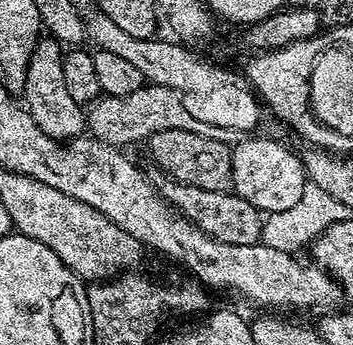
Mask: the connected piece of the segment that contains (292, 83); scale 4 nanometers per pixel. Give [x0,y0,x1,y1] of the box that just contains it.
[245,34,331,129]

